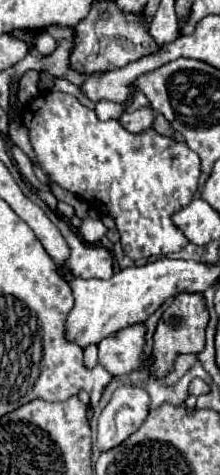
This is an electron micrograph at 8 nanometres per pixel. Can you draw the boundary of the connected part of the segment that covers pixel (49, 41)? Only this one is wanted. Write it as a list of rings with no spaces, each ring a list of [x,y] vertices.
[[[40,32],[34,40],[34,46],[40,54],[50,54],[56,48],[56,40],[48,32]]]

